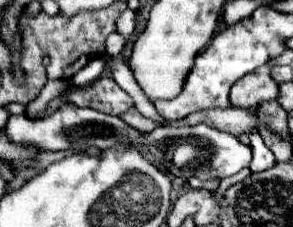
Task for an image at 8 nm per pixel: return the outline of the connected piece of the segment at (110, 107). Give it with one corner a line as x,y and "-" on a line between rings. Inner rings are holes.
101,77
89,87
75,89
75,93
69,93
65,99
53,99
45,113
53,113
65,101
77,103
79,107
91,107
107,115
123,115
133,107
133,99
111,77

